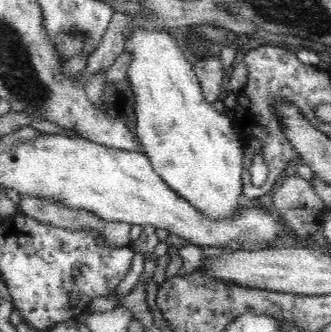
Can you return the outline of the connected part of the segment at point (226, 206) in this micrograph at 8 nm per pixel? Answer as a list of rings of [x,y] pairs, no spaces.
[[[135,28],[125,40],[124,51],[130,55],[126,79],[132,87],[136,119],[135,137],[141,151],[147,154],[155,171],[173,191],[201,210],[211,220],[228,218],[246,202],[242,195],[243,141],[234,129],[233,121],[215,110],[205,100],[205,94],[195,76],[193,64],[185,58],[181,44],[167,31]]]

